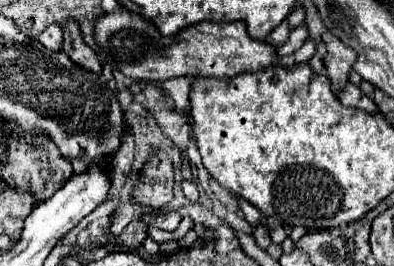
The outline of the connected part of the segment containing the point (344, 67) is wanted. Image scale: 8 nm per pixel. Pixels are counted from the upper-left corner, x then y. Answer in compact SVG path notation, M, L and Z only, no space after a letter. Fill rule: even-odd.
M325 32L321 38L327 46L327 54L323 58L323 64L327 64L327 76L331 80L331 88L337 94L349 82L347 76L351 72L351 66L357 60L357 54L355 54L355 50L347 48L339 38L335 38L331 32Z

